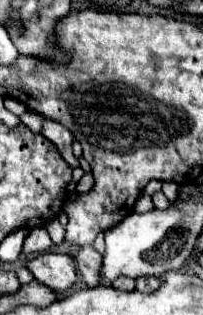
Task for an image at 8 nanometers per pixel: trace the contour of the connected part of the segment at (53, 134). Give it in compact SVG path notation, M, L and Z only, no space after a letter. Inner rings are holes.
M45 119L43 123L43 131L41 131L61 153L61 157L71 165L71 167L79 167L79 161L77 157L73 155L71 151L71 143L73 143L73 135L61 125L61 123L55 123L55 121L49 121Z

